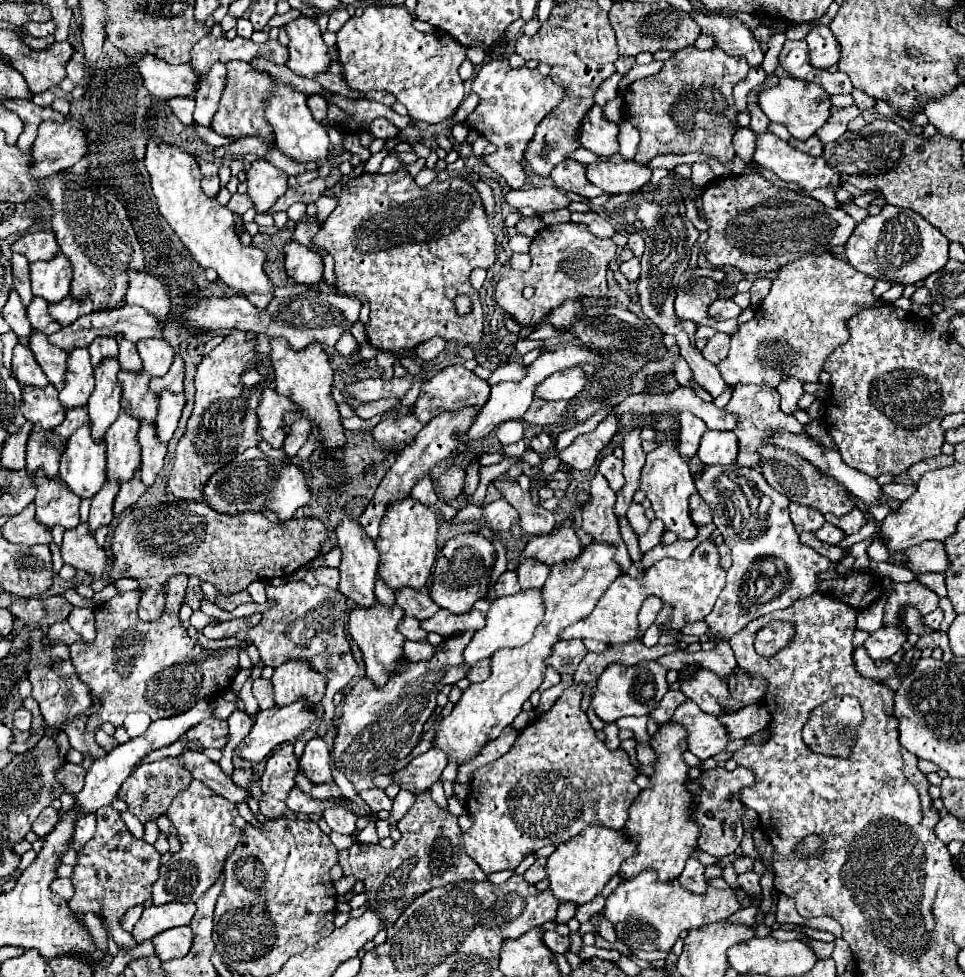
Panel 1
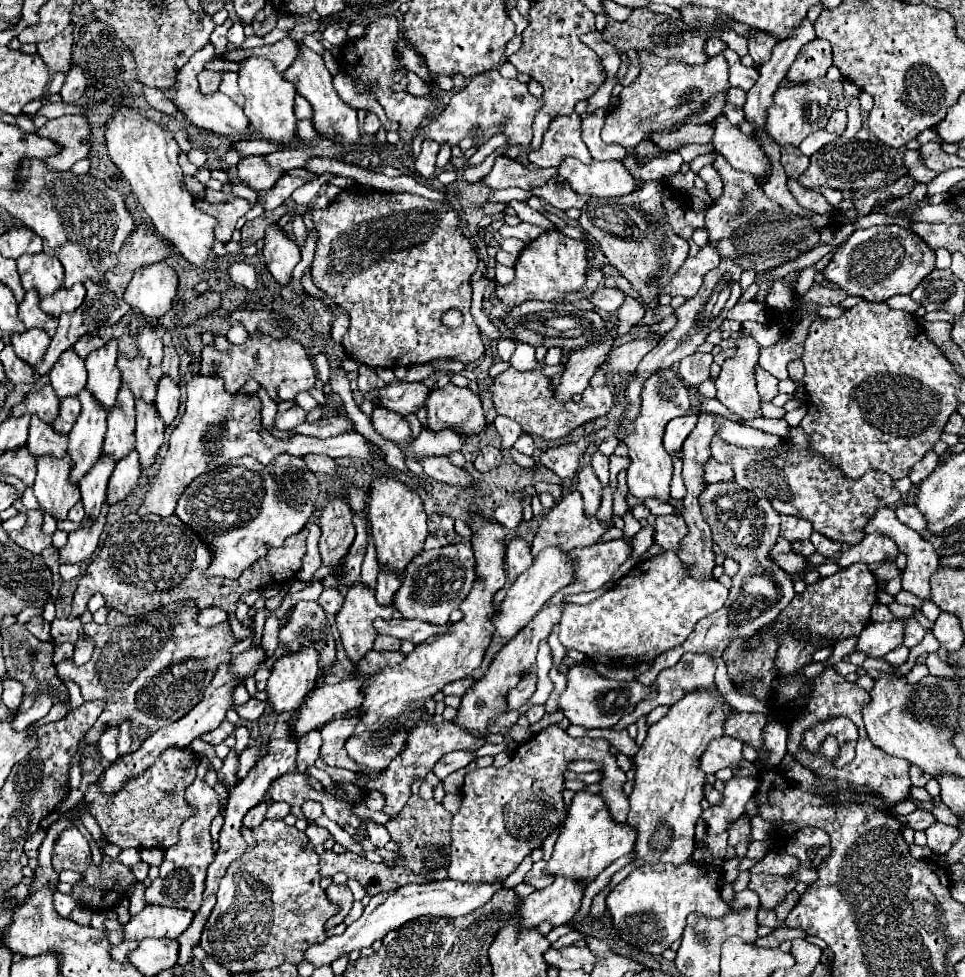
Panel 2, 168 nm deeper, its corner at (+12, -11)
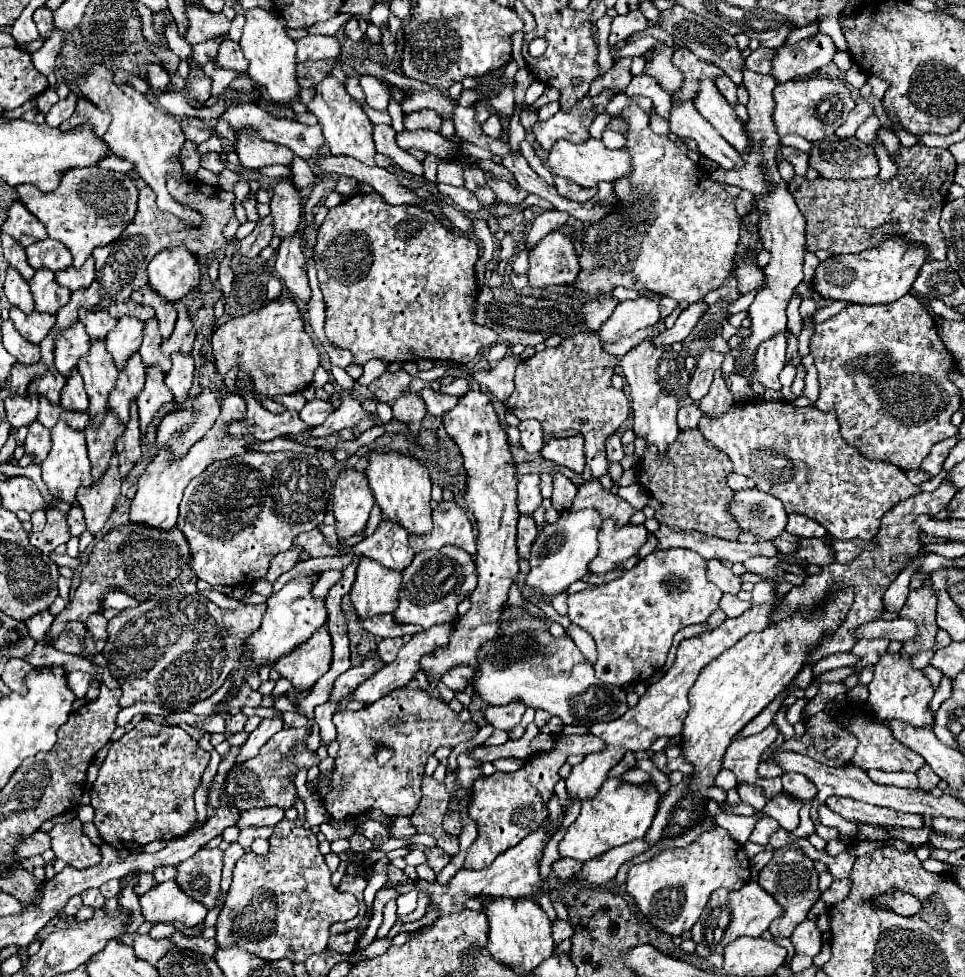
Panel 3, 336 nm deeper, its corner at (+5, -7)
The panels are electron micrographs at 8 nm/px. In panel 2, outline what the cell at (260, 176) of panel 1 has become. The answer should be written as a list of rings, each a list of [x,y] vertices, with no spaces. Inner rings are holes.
[[[245,155],[237,165],[239,177],[255,191],[269,191],[277,179],[283,175],[281,169],[271,169],[265,165],[263,155]]]

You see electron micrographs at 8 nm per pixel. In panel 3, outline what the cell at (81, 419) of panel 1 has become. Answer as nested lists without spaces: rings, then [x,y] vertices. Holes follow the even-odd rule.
[[[74,373],[74,377],[68,379],[68,383],[62,389],[62,407],[68,411],[86,411],[88,409],[88,395],[84,391],[84,383],[80,373]]]

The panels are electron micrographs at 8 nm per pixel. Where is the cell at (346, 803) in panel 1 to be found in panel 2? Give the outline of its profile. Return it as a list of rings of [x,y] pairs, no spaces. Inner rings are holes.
[[[269,803],[265,819],[285,819],[287,813],[289,813],[289,805],[287,803]]]

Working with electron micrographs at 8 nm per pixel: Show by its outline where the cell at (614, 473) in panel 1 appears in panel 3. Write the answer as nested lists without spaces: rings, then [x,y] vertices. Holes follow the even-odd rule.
[[[614,433],[606,439],[606,457],[608,457],[608,461],[620,461],[624,457],[622,443],[620,443],[620,433]]]

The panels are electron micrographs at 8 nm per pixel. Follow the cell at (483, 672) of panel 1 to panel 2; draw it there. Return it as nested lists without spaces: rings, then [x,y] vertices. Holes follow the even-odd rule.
[[[471,677],[459,679],[459,681],[453,681],[453,683],[447,683],[447,685],[443,687],[443,693],[445,693],[445,695],[463,695],[471,685],[473,685],[473,679],[471,679]]]

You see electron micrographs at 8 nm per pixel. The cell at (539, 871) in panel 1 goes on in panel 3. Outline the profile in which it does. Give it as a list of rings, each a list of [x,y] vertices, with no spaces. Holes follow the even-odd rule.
[[[558,859],[556,863],[552,863],[552,873],[556,879],[570,879],[574,873],[578,873],[580,867],[582,863],[574,859]]]

